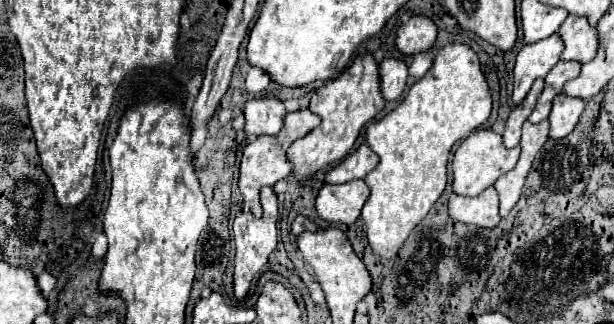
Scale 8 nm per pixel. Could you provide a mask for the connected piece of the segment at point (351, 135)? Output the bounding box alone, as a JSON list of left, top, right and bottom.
[288,54,384,180]

